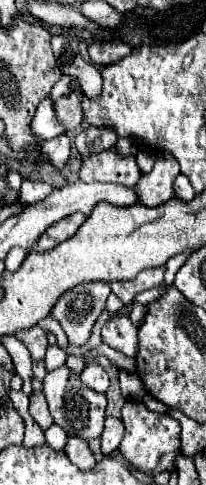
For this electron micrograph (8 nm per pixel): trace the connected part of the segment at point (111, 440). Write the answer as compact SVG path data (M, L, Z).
M106 418L104 432L100 436L100 440L102 440L102 454L108 456L110 452L114 452L118 448L118 444L120 444L122 436L124 436L124 424L122 424L122 420L118 420L118 418Z

